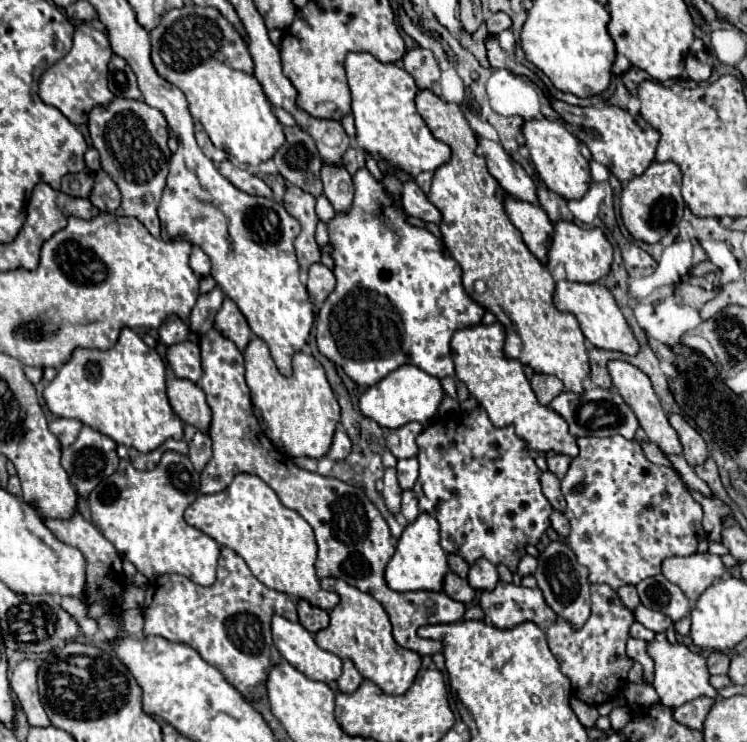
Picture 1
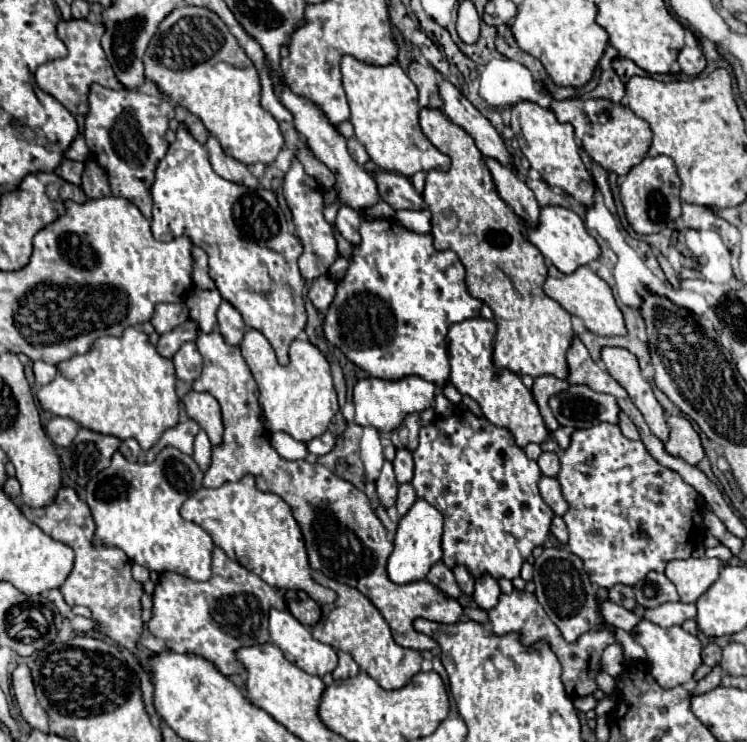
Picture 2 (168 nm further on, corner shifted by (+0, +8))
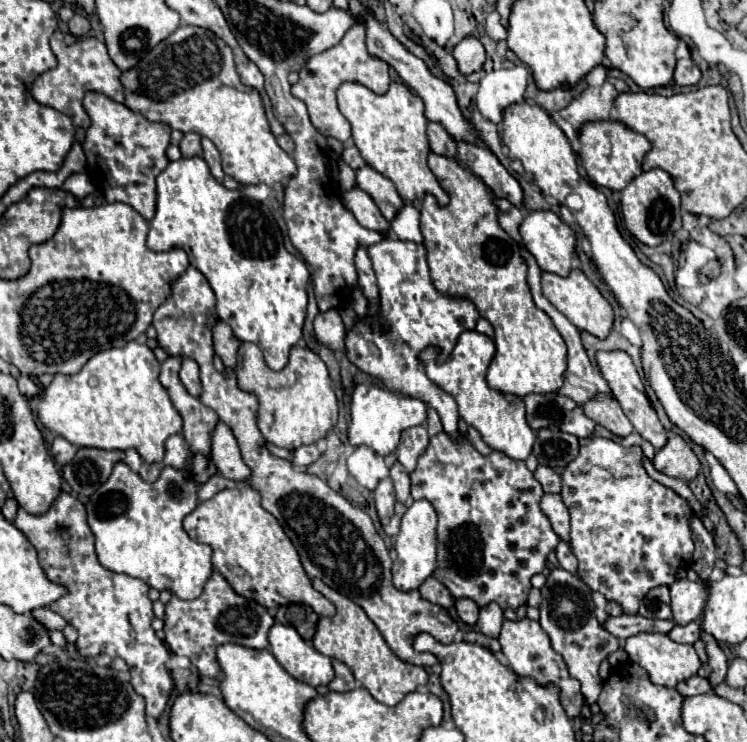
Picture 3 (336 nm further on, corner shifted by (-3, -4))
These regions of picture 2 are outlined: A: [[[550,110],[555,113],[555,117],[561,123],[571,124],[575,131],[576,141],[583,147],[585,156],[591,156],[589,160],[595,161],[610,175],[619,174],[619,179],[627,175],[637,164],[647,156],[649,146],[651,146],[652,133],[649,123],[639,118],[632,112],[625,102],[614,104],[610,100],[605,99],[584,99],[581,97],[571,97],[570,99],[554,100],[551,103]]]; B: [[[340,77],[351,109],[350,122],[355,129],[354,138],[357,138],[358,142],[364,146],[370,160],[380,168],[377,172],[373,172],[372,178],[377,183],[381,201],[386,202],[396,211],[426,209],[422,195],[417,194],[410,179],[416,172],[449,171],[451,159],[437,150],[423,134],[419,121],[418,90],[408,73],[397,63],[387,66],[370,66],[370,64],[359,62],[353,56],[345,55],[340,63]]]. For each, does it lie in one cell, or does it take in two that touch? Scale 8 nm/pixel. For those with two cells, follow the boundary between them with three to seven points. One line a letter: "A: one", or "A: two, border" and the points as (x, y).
A: one
B: two, border (380, 169), (401, 173), (409, 179)

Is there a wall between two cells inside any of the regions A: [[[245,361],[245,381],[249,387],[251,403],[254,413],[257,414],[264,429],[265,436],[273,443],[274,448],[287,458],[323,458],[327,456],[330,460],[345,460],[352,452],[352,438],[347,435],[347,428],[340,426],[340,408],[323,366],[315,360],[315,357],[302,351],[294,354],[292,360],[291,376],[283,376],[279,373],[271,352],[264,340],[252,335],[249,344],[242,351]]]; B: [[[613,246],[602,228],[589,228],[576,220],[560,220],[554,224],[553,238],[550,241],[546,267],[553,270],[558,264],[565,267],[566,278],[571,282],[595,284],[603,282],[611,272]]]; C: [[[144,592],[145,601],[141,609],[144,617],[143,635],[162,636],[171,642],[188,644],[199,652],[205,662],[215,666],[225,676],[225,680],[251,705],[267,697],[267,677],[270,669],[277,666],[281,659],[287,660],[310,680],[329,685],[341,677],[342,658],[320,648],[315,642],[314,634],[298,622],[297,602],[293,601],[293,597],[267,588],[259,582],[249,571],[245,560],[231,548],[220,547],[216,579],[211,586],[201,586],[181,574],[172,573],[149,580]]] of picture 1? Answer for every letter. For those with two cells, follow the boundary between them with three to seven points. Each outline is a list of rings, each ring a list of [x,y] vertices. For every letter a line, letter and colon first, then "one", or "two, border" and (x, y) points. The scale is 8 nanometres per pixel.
A: two, border (339, 425), (334, 431), (330, 447), (326, 453), (327, 455)
B: one
C: two, border (297, 621), (290, 621), (285, 616), (277, 613), (271, 618), (272, 641), (282, 658)

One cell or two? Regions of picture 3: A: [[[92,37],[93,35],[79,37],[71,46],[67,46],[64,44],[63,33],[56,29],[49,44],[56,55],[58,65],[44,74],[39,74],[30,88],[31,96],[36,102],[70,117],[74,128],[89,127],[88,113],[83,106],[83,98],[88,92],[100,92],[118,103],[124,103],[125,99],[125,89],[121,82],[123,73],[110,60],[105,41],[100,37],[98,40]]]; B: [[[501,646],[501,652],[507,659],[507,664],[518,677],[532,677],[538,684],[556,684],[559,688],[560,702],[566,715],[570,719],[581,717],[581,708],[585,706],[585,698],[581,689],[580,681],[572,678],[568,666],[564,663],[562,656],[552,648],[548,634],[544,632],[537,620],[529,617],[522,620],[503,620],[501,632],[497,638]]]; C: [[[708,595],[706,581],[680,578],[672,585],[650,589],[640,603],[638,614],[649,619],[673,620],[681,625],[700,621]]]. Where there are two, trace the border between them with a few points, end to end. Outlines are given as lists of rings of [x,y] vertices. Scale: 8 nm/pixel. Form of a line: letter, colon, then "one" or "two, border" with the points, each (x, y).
A: one
B: one
C: two, border (669, 585), (669, 606), (673, 619)

